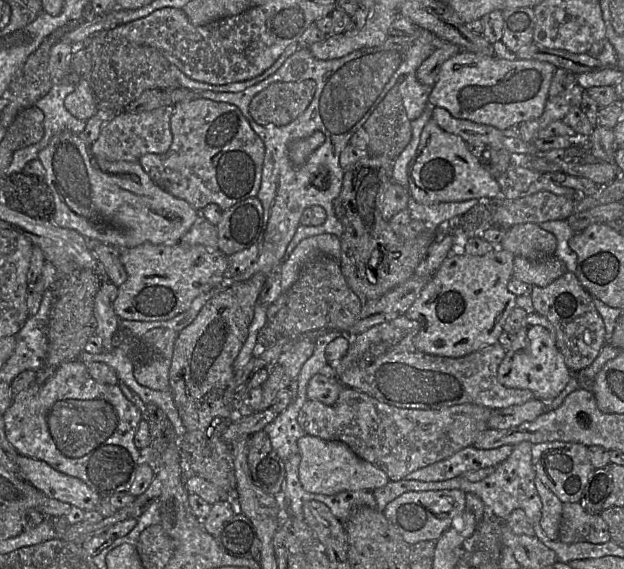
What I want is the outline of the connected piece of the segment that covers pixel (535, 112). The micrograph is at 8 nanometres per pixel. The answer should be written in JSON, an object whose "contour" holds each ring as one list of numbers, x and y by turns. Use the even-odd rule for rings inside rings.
{"contour":[[460,51,441,67,429,95,429,103,446,109,453,117,496,127,500,130,515,128,520,123,536,119,543,113,549,87,556,67,535,59,504,59,468,51]]}

